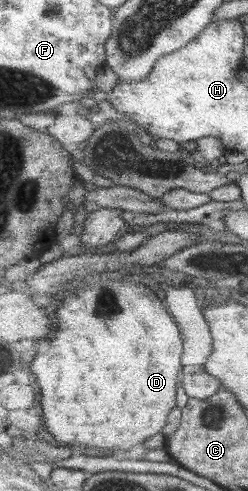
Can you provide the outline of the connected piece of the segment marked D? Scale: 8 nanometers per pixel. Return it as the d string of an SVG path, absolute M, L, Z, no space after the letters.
M128 274L120 279L105 277L96 281L89 281L72 287L59 299L59 308L56 312L57 337L53 341L46 343L45 349L41 348L35 359L30 364L31 370L36 375L37 383L42 394L41 416L43 417L44 429L48 431L56 441L63 446L84 445L84 447L95 447L101 449L103 453L113 453L113 451L129 451L141 443L145 443L150 437L155 437L166 428L171 412L178 406L178 389L181 384L181 374L184 365L181 365L183 357L183 336L179 324L171 315L169 309L163 307L161 299L147 288L147 286L136 284L128 279Z

